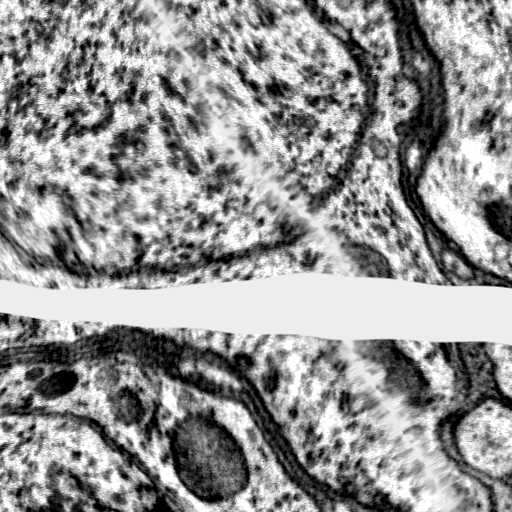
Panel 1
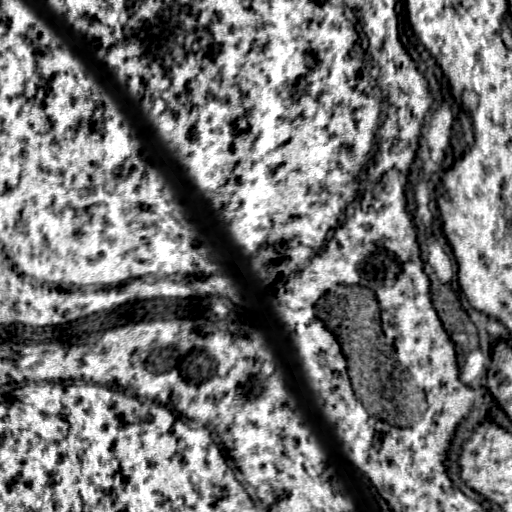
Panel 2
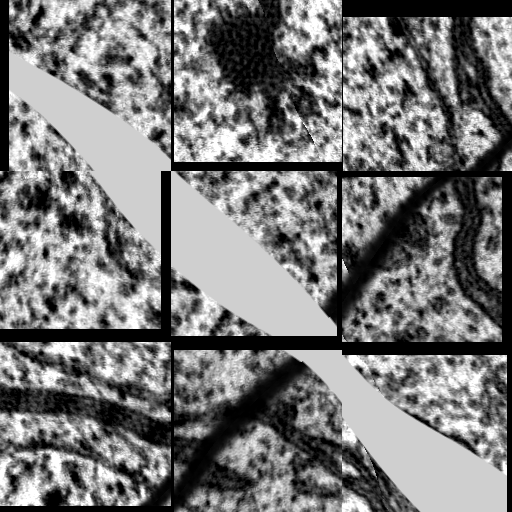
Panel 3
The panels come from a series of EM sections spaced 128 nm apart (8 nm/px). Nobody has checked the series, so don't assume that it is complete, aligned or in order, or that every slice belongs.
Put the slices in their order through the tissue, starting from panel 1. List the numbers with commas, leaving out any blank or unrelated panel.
1, 2, 3

